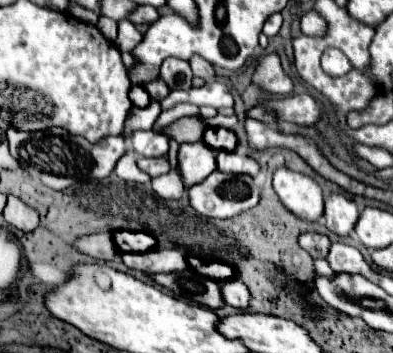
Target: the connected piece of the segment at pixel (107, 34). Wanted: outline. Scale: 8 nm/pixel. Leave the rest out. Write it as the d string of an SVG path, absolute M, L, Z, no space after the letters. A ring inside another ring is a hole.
M101 16L98 20L97 27L107 40L113 42L117 38L118 25L116 21L105 16Z

